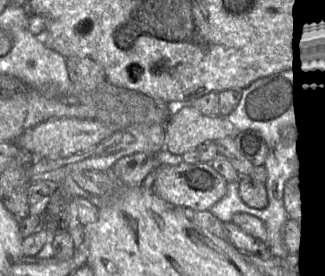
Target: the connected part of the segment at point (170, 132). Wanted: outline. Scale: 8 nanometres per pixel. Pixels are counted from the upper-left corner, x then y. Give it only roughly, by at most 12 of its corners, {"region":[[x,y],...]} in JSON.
{"region":[[174,107],[165,148],[182,156],[234,134],[227,118]]}

